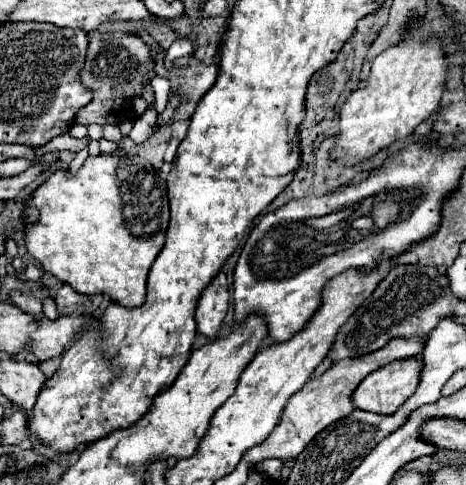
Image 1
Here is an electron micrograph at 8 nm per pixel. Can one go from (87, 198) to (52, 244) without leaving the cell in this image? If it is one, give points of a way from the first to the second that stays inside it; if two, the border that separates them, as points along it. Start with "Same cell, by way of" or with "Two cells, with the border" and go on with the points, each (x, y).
Same cell, by way of (63, 216)

